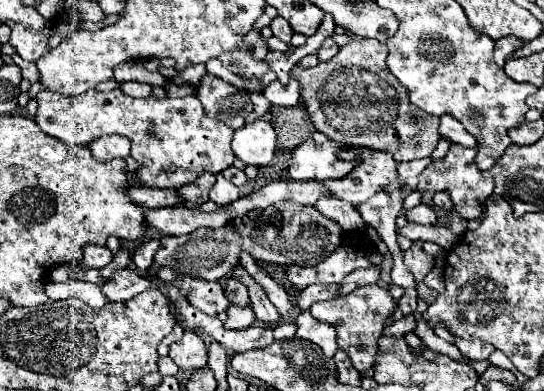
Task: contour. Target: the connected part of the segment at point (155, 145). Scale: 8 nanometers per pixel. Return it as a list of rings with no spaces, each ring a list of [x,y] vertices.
[[[43,89],[35,99],[39,103],[35,115],[39,129],[67,145],[89,145],[91,141],[113,133],[129,137],[131,157],[141,163],[139,175],[147,187],[179,189],[205,171],[225,171],[235,159],[231,149],[233,129],[225,127],[223,121],[209,117],[195,95],[181,99],[157,99],[153,95],[135,99],[121,89],[107,93],[89,89],[77,97],[61,97],[59,93]]]

